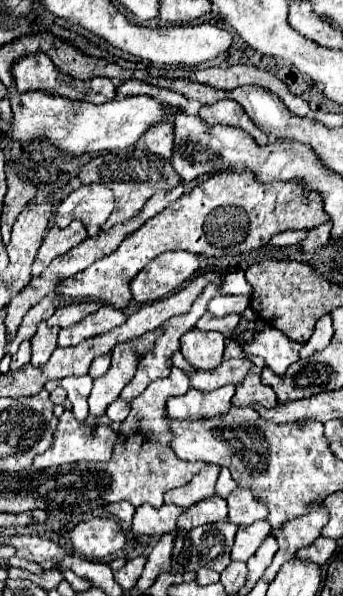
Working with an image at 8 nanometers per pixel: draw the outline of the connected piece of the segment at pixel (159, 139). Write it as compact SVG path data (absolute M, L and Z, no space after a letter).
M162 102L162 106L166 112L166 120L156 122L154 126L150 126L146 130L144 142L152 154L158 154L162 158L170 158L172 150L174 150L174 114L178 114L180 108L168 106L164 102Z

